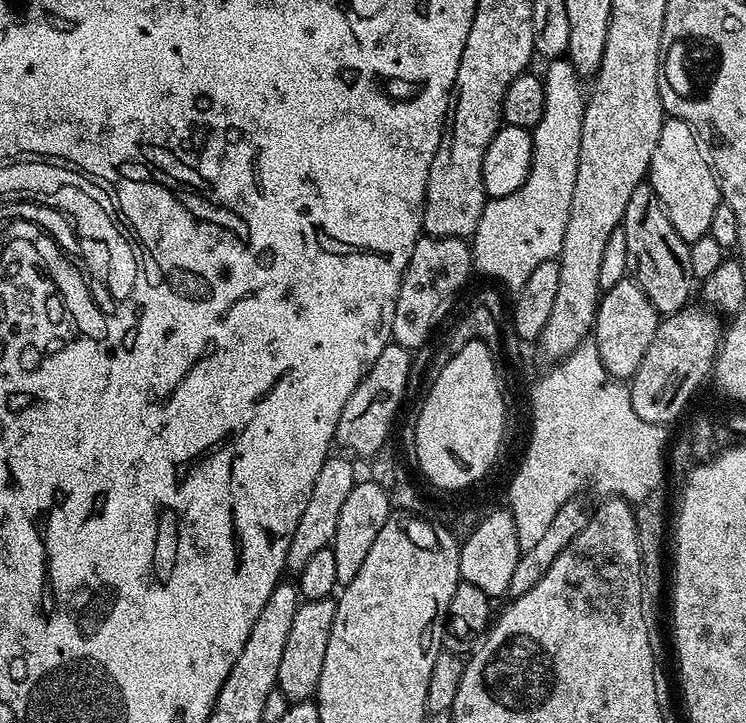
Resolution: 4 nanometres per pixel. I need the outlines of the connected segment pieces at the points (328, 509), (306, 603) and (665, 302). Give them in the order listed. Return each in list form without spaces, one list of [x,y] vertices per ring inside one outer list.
[[[329,455],[328,461],[318,470],[318,478],[314,478],[314,490],[310,490],[310,502],[306,502],[306,510],[302,510],[302,518],[298,518],[298,526],[294,526],[294,534],[290,538],[290,550],[286,550],[285,569],[289,573],[299,574],[302,566],[310,562],[310,554],[318,554],[318,550],[329,547],[334,538],[334,530],[338,530],[338,517],[342,505],[350,490],[358,483],[358,475],[352,469],[353,461],[347,455]]]
[[[304,600],[294,614],[294,623],[290,625],[290,634],[286,638],[286,647],[282,649],[282,662],[278,666],[276,687],[286,694],[290,702],[308,702],[316,695],[316,687],[322,678],[322,662],[326,662],[326,646],[330,643],[330,630],[334,626],[336,600]]]
[[[639,184],[634,194],[630,194],[622,227],[626,234],[626,254],[631,279],[644,291],[646,298],[650,298],[657,313],[679,312],[689,303],[688,295],[692,292],[692,284],[694,285],[690,270],[690,244],[674,230],[664,203],[651,184]]]

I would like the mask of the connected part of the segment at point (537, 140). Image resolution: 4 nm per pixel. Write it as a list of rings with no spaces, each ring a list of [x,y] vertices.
[[[561,58],[559,60],[547,61],[548,69],[542,72],[544,81],[544,89],[546,90],[546,110],[542,114],[542,120],[538,122],[538,126],[531,129],[532,145],[534,146],[534,154],[532,155],[532,165],[530,166],[530,174],[526,178],[526,182],[522,182],[522,186],[518,190],[514,190],[514,194],[506,194],[497,200],[489,199],[482,210],[482,218],[478,222],[476,231],[470,237],[470,247],[472,250],[472,263],[477,273],[481,272],[484,276],[489,276],[492,280],[501,280],[506,287],[511,290],[518,290],[522,286],[526,286],[526,278],[530,278],[530,274],[534,274],[534,269],[542,266],[542,262],[547,260],[556,260],[562,250],[562,242],[566,238],[566,222],[570,218],[570,202],[574,198],[574,182],[578,178],[578,154],[580,153],[580,139],[582,138],[582,118],[584,117],[584,106],[586,103],[585,93],[580,93],[581,81],[576,75],[571,60]]]

